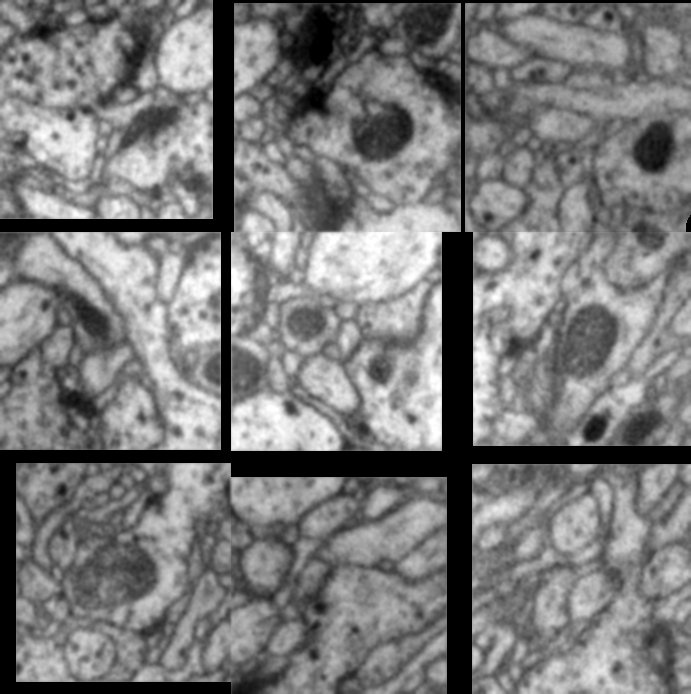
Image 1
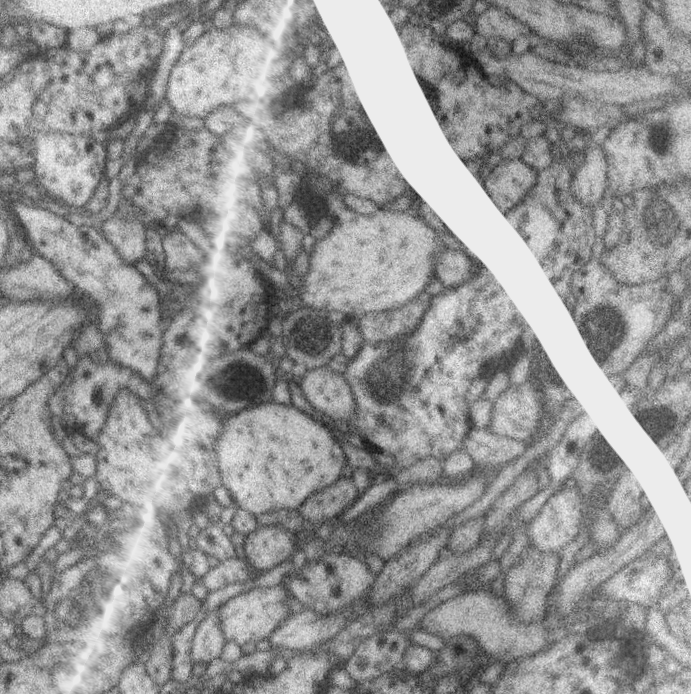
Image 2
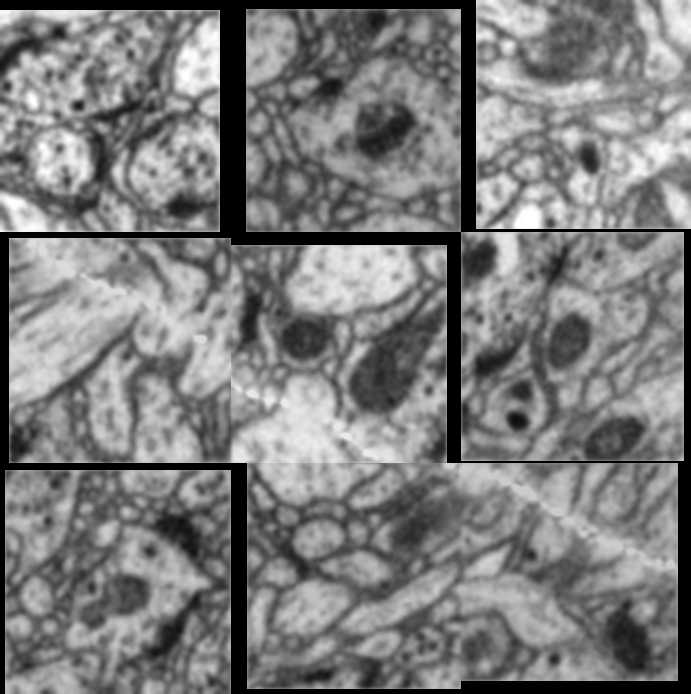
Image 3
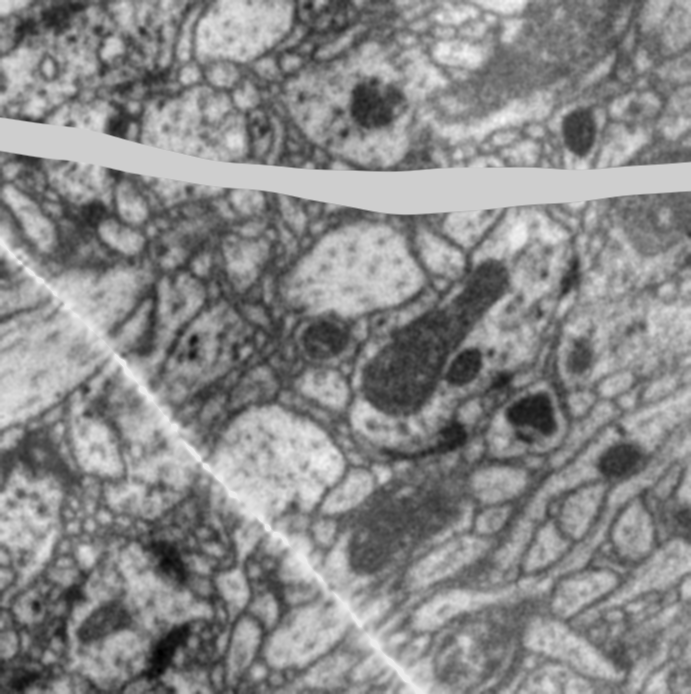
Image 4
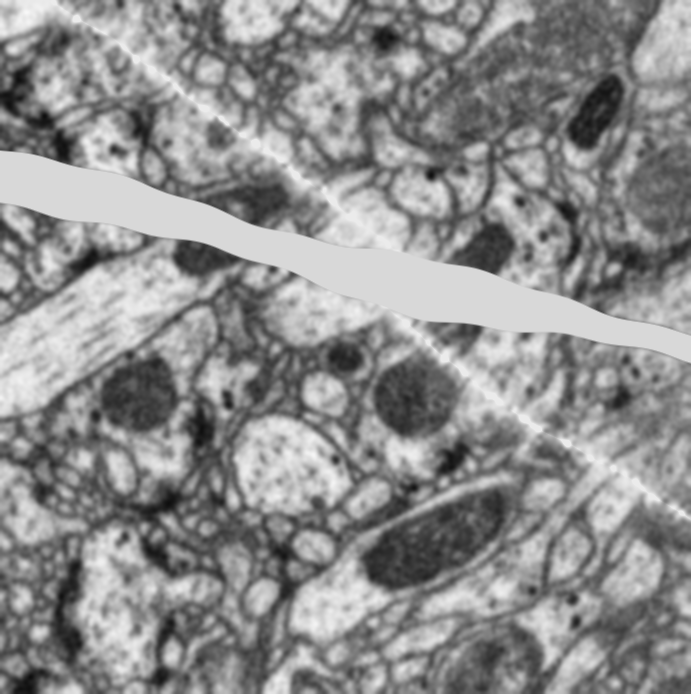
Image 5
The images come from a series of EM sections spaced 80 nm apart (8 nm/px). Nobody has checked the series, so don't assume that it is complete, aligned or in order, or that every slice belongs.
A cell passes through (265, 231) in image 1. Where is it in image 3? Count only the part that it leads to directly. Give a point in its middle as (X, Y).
(261, 212)

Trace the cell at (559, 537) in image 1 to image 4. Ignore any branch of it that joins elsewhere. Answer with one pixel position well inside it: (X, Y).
(580, 509)

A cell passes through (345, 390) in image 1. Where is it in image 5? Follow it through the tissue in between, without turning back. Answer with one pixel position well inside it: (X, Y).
(323, 393)

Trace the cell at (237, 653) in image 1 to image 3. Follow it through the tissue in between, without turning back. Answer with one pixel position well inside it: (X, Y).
(315, 604)

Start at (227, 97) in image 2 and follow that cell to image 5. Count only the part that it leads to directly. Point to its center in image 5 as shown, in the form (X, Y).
(258, 9)

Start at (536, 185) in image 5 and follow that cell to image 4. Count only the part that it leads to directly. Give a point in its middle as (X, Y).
(527, 153)

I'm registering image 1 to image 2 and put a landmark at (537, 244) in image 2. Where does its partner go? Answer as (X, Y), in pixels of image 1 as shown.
(529, 245)

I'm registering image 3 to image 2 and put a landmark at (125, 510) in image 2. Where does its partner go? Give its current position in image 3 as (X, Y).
(147, 508)

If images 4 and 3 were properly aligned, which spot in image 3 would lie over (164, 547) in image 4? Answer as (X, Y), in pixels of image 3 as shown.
(173, 526)

